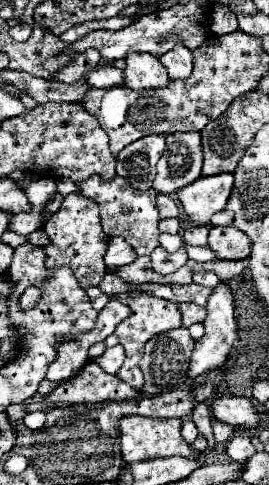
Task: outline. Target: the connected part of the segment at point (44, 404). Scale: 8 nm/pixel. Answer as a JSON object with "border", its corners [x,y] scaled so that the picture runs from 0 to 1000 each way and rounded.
{"border":[[[323,748],[309,769],[249,790],[219,794],[167,827],[123,827],[100,835],[100,847],[152,847],[219,839],[234,831],[316,831],[316,835],[368,835],[390,827],[472,827],[502,823],[509,806],[457,790],[435,773],[390,769],[368,753]]]}

